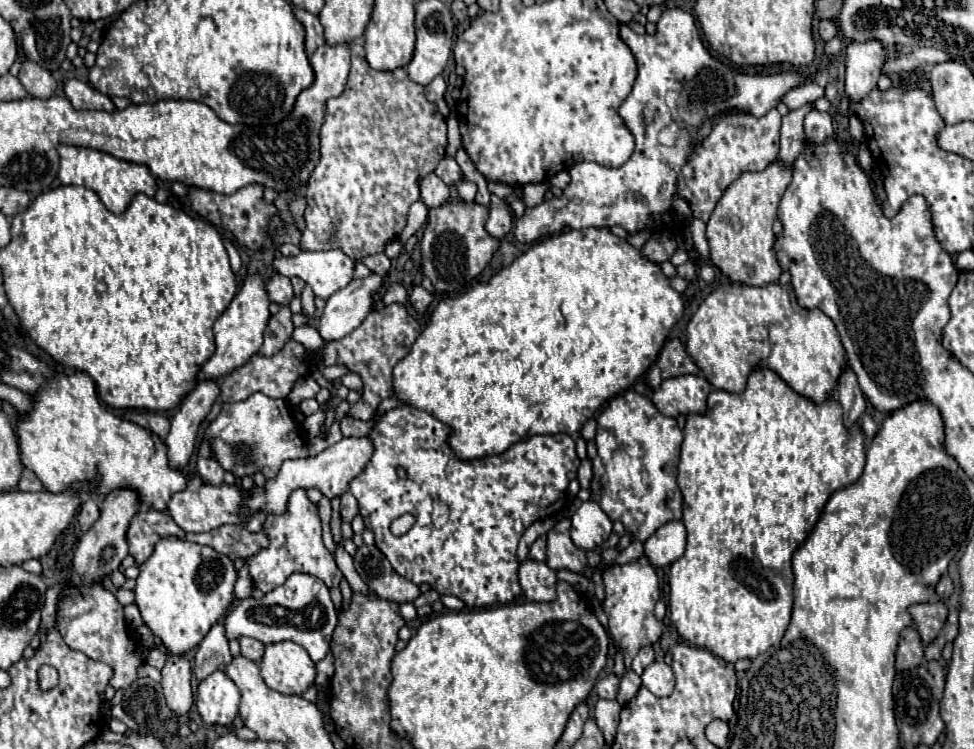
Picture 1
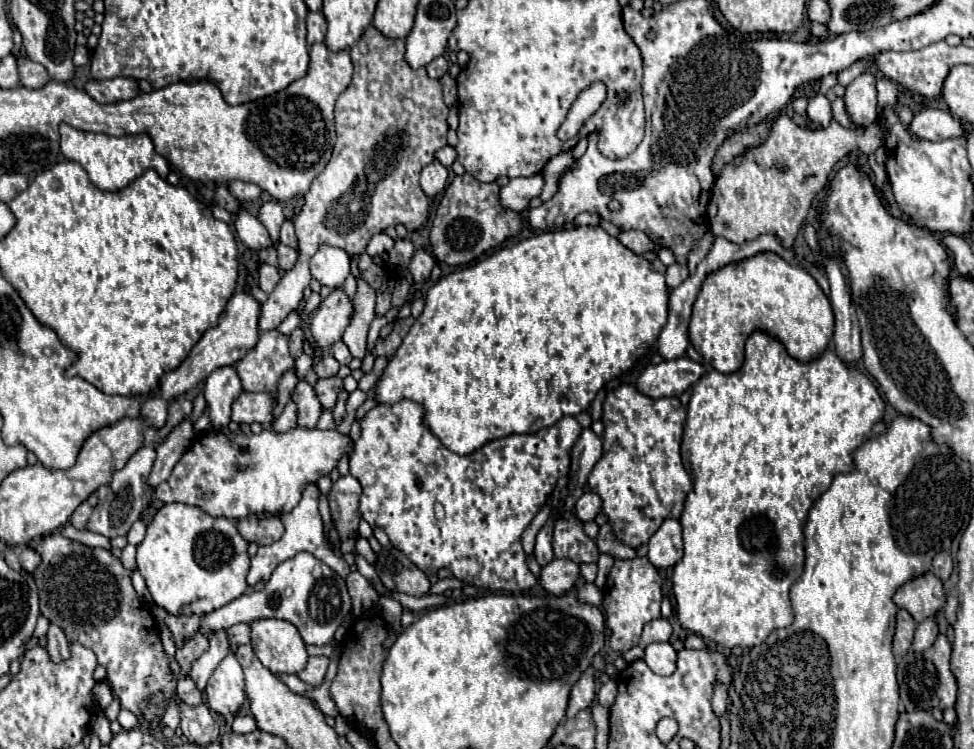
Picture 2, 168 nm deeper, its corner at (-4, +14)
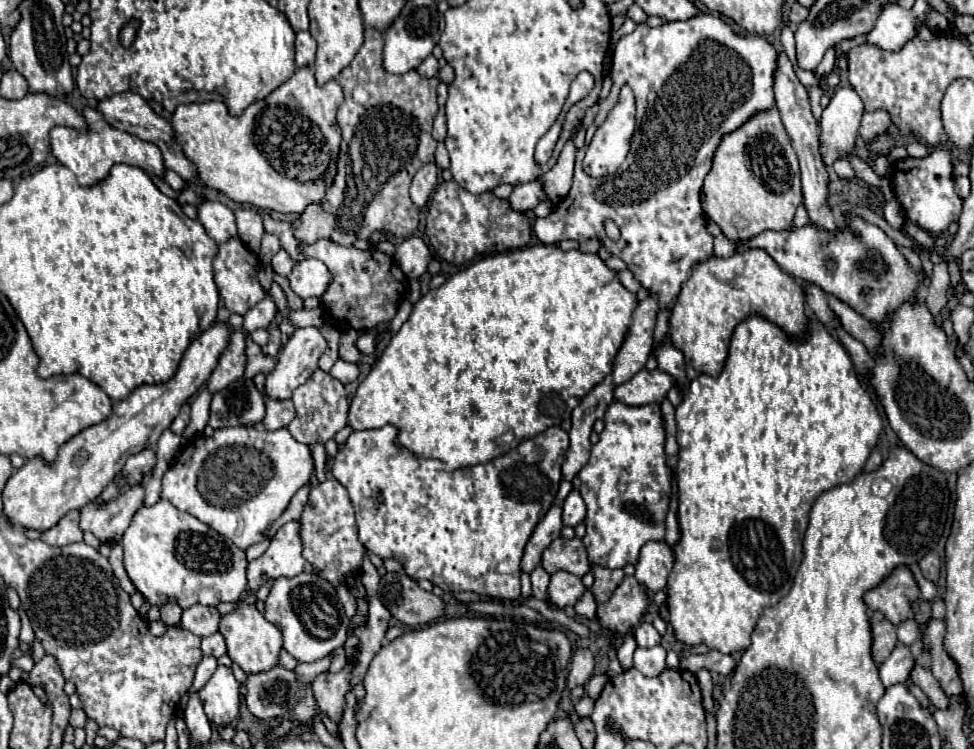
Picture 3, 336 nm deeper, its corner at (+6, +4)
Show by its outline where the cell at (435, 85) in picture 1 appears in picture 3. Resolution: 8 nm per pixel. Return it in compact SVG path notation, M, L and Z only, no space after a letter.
M429 55L429 57L417 67L417 71L419 71L421 77L435 77L437 71L439 71L439 63L437 63L437 59L435 59L433 55Z

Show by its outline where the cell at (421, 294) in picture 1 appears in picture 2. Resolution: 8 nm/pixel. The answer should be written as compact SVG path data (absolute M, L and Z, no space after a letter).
M417 249L411 263L409 263L409 271L413 275L413 281L427 281L433 265L435 265L435 259L427 251Z

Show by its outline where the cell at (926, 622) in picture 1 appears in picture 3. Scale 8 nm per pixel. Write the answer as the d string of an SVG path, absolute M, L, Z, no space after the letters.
M899 565L877 587L863 595L863 601L871 611L883 613L893 625L905 619L913 619L911 603L919 599L919 587L907 565Z

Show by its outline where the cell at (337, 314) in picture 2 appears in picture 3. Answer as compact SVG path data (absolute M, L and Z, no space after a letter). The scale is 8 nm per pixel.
M315 327L297 329L291 335L291 339L287 341L287 345L283 345L283 349L279 351L275 369L265 375L265 387L263 387L265 395L269 399L279 399L279 401L291 399L291 393L299 385L303 385L309 379L309 375L317 369L317 361L319 361L319 357L321 357L323 351L325 351L325 337L319 333L319 329L315 329Z

